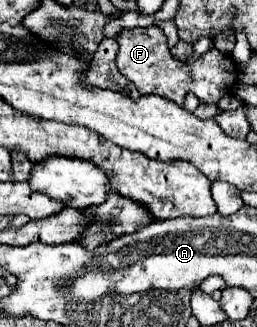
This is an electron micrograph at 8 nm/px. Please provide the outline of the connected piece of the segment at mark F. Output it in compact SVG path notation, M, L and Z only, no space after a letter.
M147 26L147 28L123 28L117 36L113 36L119 44L117 52L117 68L119 72L131 80L141 94L159 94L165 98L171 98L183 105L184 97L193 92L201 102L205 104L217 104L229 90L231 70L235 74L235 62L217 48L211 48L209 52L201 54L199 58L191 62L181 62L171 56L171 50L167 48L165 34L159 26Z

